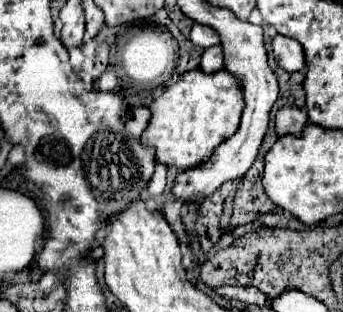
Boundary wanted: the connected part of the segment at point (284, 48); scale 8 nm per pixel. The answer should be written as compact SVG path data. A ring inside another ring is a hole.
M274 36L272 38L272 54L274 60L280 64L280 68L284 68L286 72L296 72L302 70L304 64L304 50L302 46L288 36Z

